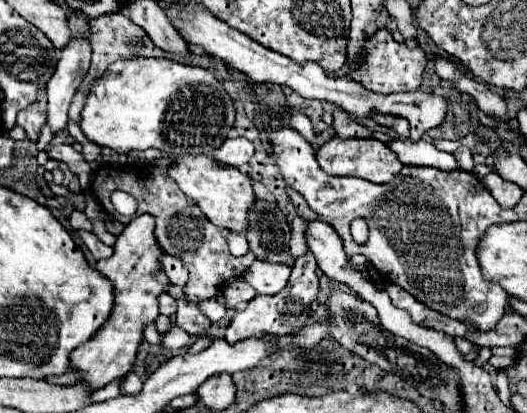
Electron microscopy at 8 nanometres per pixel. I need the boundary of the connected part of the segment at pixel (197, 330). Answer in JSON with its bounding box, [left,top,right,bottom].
[176,302,212,336]

